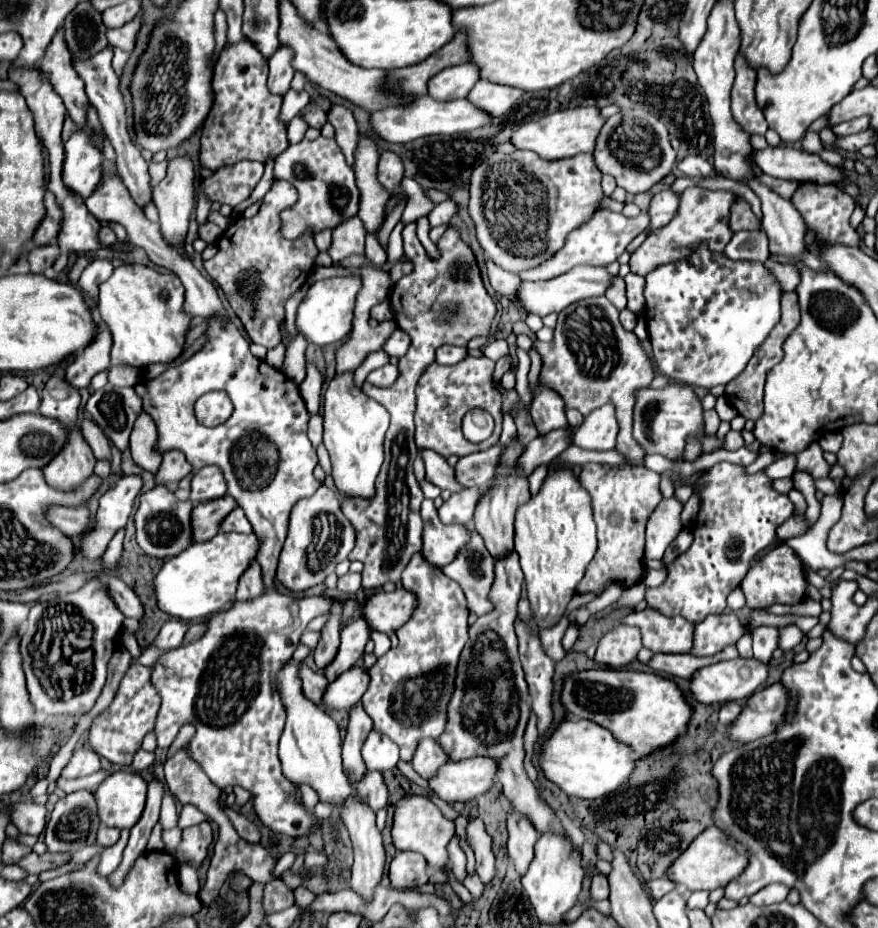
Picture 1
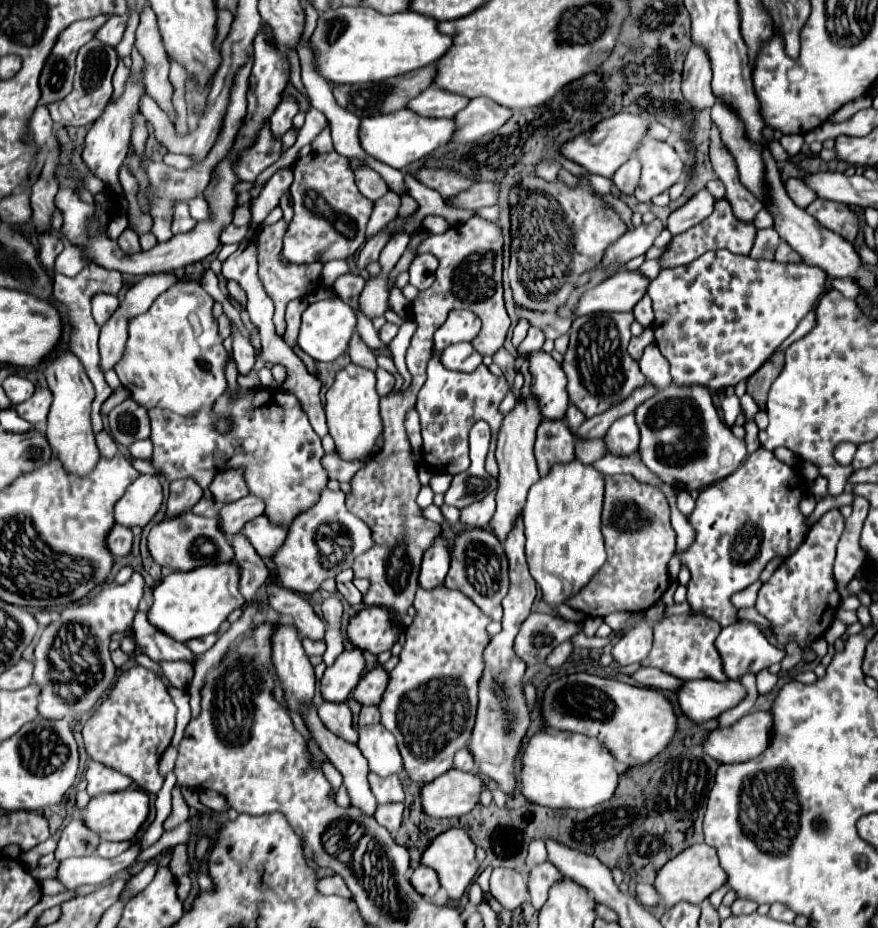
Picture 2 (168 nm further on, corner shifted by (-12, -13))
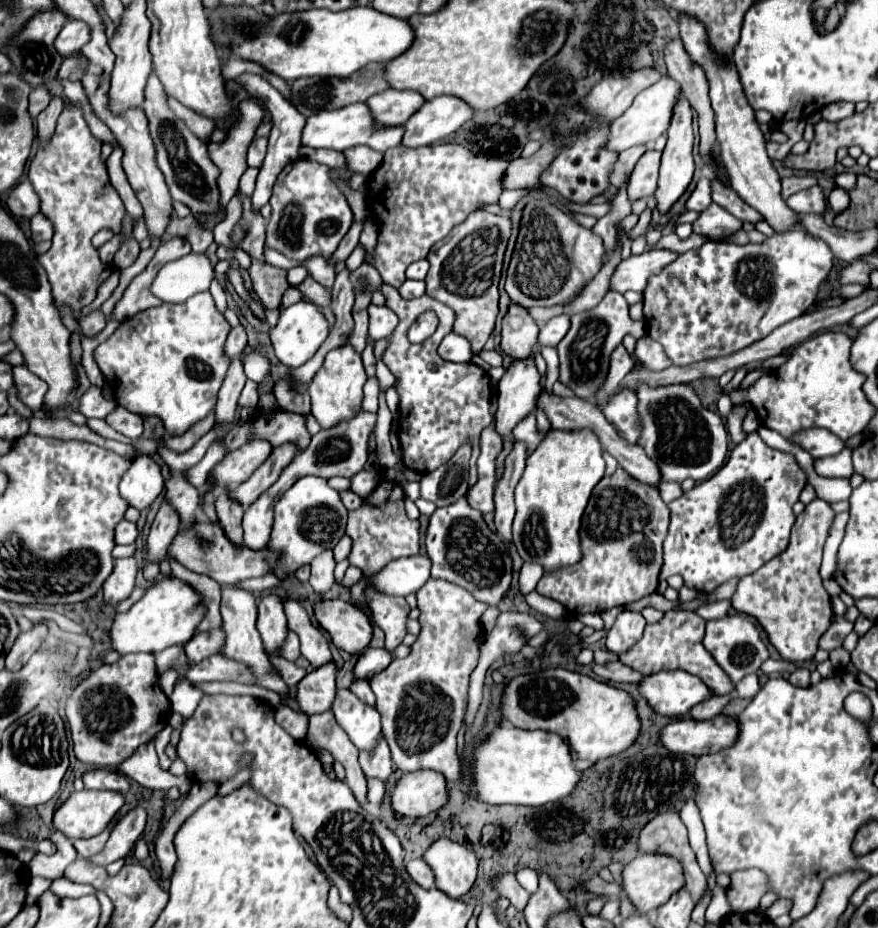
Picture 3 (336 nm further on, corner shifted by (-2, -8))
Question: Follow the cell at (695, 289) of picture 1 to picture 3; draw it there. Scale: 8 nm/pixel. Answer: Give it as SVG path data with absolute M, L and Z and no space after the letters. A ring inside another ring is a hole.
M795 231L773 233L769 239L765 239L759 245L735 245L735 243L727 243L727 241L721 241L721 243L705 241L701 247L681 253L671 265L667 265L667 269L663 269L663 273L651 277L651 281L647 283L647 289L643 291L643 313L645 313L649 337L663 345L665 355L673 361L673 365L681 365L683 367L683 365L693 365L695 361L703 361L707 357L725 357L727 353L735 353L739 349L745 349L753 341L759 341L759 337L765 337L767 333L771 333L771 329L777 329L779 325L785 325L787 321L803 315L805 309L815 303L819 287L825 281L825 277L829 275L831 267L833 267L833 253L827 247L827 243L821 241L819 237L813 237L813 235L809 237L803 231L799 231L799 233L795 233Z

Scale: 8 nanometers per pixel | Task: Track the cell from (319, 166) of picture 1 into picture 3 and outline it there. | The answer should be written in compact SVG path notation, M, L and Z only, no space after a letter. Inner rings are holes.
M303 157L279 173L269 201L273 207L265 239L269 247L297 261L305 261L313 255L331 257L331 253L335 253L339 241L353 223L353 213L347 205L347 197L335 185L335 181L331 181L329 173L331 169L327 165Z

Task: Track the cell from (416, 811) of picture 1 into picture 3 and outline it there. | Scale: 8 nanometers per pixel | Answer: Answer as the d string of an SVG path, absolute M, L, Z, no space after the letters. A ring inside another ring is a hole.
M449 837L437 839L423 855L433 869L435 887L453 899L465 895L477 877L477 857L463 843Z

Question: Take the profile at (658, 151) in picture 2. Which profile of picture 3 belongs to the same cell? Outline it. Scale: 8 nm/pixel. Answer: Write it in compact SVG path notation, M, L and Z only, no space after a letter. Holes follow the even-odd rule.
M647 149L641 155L627 185L627 193L631 201L651 197L655 193L657 177L659 177L659 161L661 161L661 151L657 149Z

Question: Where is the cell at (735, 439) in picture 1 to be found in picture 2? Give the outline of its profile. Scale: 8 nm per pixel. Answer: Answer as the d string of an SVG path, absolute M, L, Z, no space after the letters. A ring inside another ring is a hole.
M671 384L663 390L659 390L649 402L641 404L641 408L635 412L637 426L641 430L641 462L655 472L665 484L677 488L677 490L701 490L709 484L733 474L741 462L747 456L745 442L741 438L735 438L731 428L721 422L717 416L717 410L711 402L711 394L705 386L677 386Z

